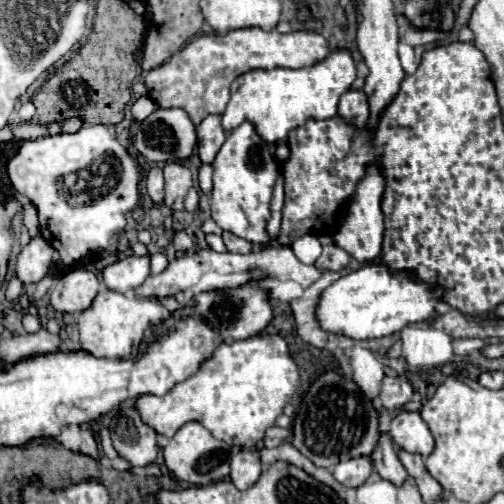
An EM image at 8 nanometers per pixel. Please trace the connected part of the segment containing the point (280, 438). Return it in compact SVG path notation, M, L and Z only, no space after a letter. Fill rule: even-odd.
M272 426L272 428L268 428L268 430L266 430L264 444L266 444L268 448L276 448L278 444L286 442L286 438L288 438L288 436L290 436L290 430L280 428L280 426Z

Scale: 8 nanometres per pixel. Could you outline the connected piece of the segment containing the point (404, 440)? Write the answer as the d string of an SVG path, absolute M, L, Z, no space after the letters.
M402 412L398 414L390 424L390 438L394 444L410 454L430 456L434 450L434 438L426 426L426 422L420 418L420 412Z

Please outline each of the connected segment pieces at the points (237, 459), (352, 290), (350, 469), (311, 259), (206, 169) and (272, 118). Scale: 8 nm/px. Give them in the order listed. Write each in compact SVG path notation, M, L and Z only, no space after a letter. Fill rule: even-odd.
M240 450L232 456L230 480L238 490L250 488L260 478L260 458L252 450Z
M366 264L356 272L344 274L322 292L322 300L318 302L318 324L326 332L350 336L352 340L382 338L400 332L406 324L428 320L442 294L442 288L414 282L406 272L392 274L382 264Z
M360 456L360 458L350 458L346 462L340 462L334 468L334 478L344 486L358 488L368 480L370 472L372 472L372 460L368 456Z
M314 234L300 236L298 240L294 240L294 244L290 244L290 248L294 250L296 258L304 264L314 264L316 258L320 256L320 252L322 252L322 246L320 246L320 242Z
M202 166L200 168L200 174L198 174L198 184L200 184L200 190L204 194L210 194L212 192L212 166Z
M336 50L318 64L290 70L250 70L232 82L232 98L222 114L224 130L232 130L242 122L252 122L256 132L266 142L280 142L290 130L302 126L306 120L328 120L338 112L340 96L356 80L356 64L350 50Z

